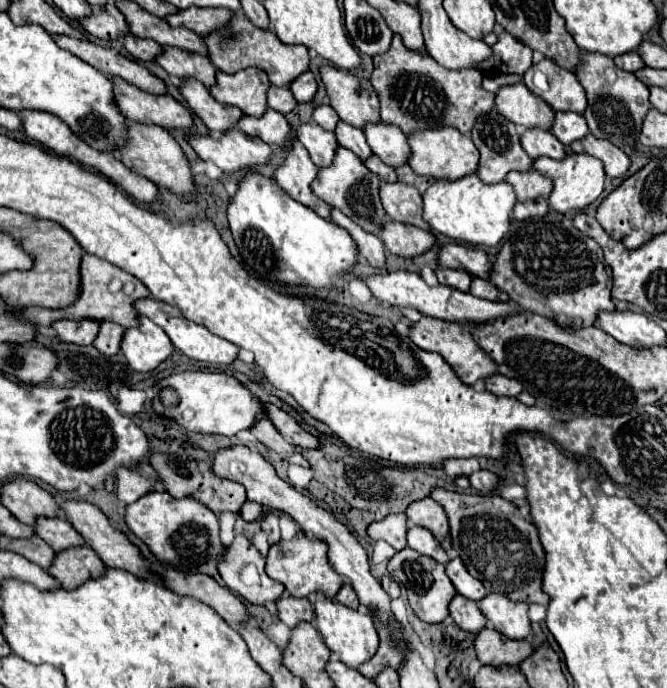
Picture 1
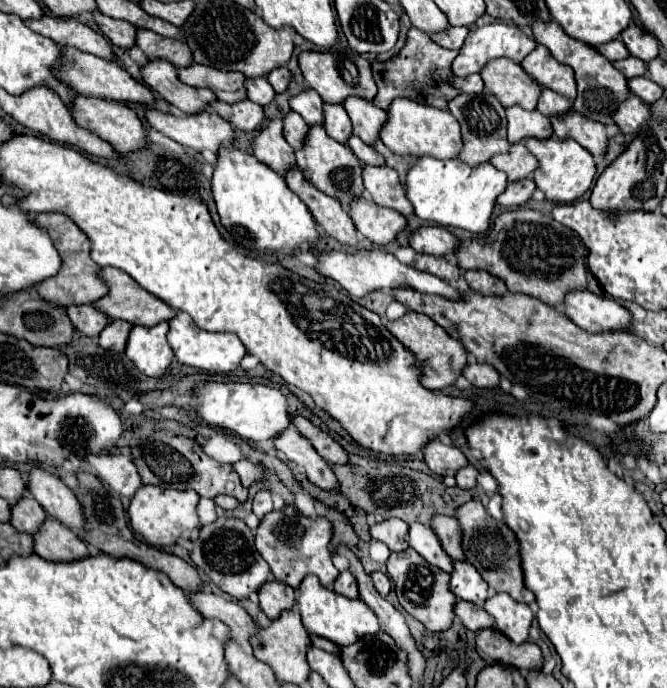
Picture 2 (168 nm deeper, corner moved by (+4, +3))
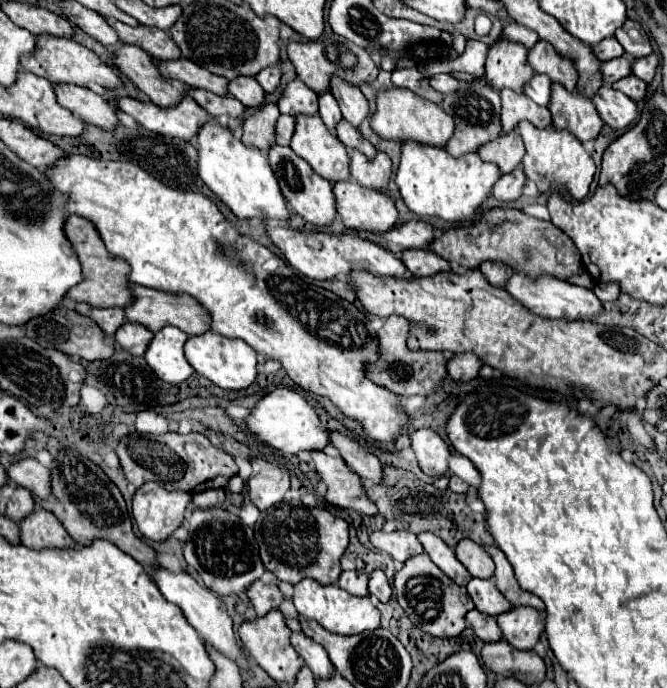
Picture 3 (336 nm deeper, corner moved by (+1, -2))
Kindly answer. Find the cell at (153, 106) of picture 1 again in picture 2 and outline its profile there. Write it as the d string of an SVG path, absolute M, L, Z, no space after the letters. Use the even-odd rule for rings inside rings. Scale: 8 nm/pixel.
M62 48L62 58L56 70L56 76L62 78L68 86L72 86L78 94L82 96L94 96L94 98L104 98L104 100L114 100L114 102L132 102L132 104L142 104L142 106L154 106L154 94L148 86L136 82L122 66L108 62L104 58L98 58L94 54L86 54L76 48Z

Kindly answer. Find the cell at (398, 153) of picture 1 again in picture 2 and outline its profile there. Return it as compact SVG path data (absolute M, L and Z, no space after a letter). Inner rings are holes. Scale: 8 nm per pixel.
M348 98L344 102L344 110L352 120L354 134L362 138L362 142L374 146L376 140L380 140L380 132L388 114L362 98Z

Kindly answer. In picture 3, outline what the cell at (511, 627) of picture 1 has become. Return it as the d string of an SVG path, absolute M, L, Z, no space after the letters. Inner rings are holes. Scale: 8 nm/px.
M517 607L509 613L503 613L497 617L497 623L503 631L503 637L515 649L523 651L529 651L537 645L545 627L539 611L533 607Z

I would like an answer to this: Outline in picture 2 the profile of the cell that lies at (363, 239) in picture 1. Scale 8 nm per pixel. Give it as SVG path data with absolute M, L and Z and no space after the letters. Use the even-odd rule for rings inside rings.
M292 168L286 172L286 184L294 194L298 194L302 198L302 202L312 212L314 220L326 230L328 236L336 238L340 244L346 244L346 246L358 244L358 232L354 228L350 214L344 208L340 208L338 200L316 190L302 176L300 168Z

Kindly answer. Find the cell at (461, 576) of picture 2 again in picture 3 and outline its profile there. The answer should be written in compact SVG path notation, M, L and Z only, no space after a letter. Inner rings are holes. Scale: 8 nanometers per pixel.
M471 579L467 583L467 591L481 613L489 613L497 617L513 609L513 605L499 593L499 589L489 579Z

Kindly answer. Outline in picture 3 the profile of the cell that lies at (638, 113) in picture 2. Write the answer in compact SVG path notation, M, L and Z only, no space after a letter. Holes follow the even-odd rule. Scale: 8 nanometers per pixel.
M603 85L595 93L593 101L595 101L597 113L613 129L627 129L637 119L637 105L627 95L623 95L621 91L615 91L609 85Z

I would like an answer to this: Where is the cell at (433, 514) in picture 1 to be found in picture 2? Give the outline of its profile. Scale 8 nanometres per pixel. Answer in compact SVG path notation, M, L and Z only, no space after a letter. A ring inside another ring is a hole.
M438 514L438 516L432 516L430 526L436 532L444 552L452 560L462 560L464 554L462 554L462 548L460 548L460 526L458 526L458 522L452 516Z

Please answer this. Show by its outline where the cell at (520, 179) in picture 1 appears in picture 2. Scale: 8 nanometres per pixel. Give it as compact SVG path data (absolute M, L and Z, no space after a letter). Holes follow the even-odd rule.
M512 144L508 154L498 154L492 158L492 164L506 172L508 182L518 182L524 178L532 178L534 170L538 168L538 160L526 150L524 144Z

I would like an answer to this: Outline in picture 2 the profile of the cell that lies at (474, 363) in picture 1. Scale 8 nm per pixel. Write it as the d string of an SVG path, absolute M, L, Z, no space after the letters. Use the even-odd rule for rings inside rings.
M408 312L406 316L402 316L400 320L388 322L386 328L406 346L410 348L418 360L426 360L426 372L422 378L422 384L430 390L442 390L450 384L454 384L460 376L462 376L462 368L466 368L468 364L468 352L466 348L460 344L460 340L452 338L442 326L438 326L432 318L428 318L426 314L418 314L418 312Z

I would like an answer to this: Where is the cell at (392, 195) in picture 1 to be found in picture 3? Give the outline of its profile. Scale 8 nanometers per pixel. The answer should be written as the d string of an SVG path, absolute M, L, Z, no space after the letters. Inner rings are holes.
M353 149L349 173L351 179L359 185L379 191L381 187L387 187L387 181L391 177L391 159L383 151L377 151L373 159L367 159L361 151Z

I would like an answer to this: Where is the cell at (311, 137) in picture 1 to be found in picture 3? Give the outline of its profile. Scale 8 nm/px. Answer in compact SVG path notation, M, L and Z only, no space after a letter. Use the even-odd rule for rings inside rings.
M281 115L277 119L277 125L275 125L275 143L289 145L293 129L295 129L295 119L291 115Z

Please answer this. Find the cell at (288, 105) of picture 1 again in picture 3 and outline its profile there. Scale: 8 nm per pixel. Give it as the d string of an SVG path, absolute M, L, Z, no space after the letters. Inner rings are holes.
M235 77L233 81L229 81L227 91L235 99L239 99L245 107L261 107L263 105L265 91L261 89L261 85L257 85L257 81L253 77Z

